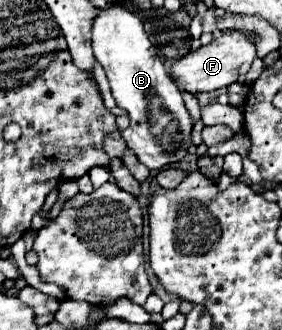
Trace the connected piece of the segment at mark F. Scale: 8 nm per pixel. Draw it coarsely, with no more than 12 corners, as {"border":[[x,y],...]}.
{"border":[[225,32],[171,68],[177,86],[213,92],[247,74],[255,40]]}

